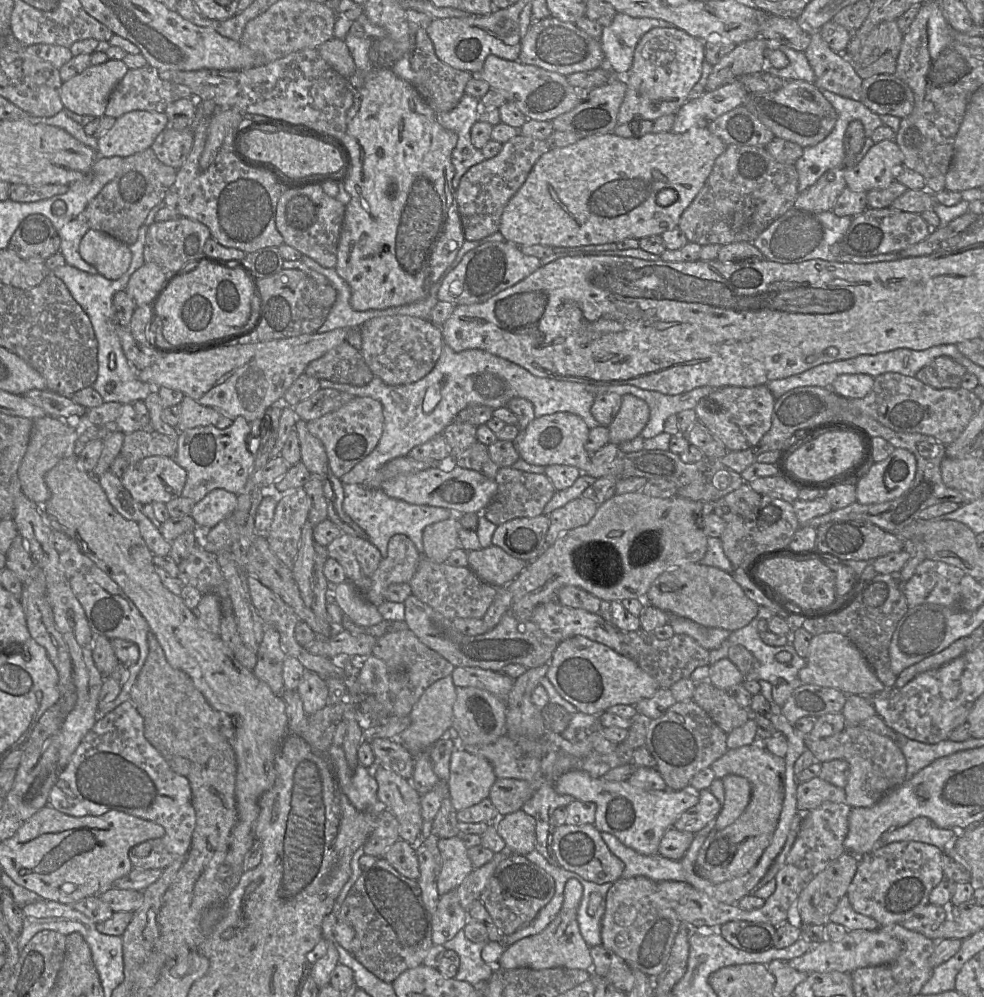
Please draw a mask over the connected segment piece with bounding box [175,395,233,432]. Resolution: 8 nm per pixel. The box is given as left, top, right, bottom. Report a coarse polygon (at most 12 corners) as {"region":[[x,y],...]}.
{"region":[[186,395],[180,403],[178,432],[208,425],[225,429],[233,422],[215,408]]}

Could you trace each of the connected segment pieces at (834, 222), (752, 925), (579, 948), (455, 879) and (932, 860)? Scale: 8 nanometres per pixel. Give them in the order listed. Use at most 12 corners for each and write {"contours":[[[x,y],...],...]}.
{"contours":[[[792,207],[752,244],[765,259],[857,264],[910,257],[843,253],[852,217]],[[730,921],[716,929],[734,947],[765,952],[776,928]],[[583,887],[564,902],[540,933],[505,948],[497,968],[592,971],[577,910]],[[459,836],[441,839],[438,893],[457,889],[474,868]],[[901,841],[858,857],[846,892],[880,926],[929,904],[943,850]]]}

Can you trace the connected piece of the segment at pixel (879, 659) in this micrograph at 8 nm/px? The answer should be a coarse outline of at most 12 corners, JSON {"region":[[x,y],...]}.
{"region":[[900,571],[859,582],[841,613],[804,620],[812,636],[844,635],[882,684],[889,646],[909,609]]}

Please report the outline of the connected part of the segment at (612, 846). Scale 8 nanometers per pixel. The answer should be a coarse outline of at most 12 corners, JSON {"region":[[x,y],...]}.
{"region":[[606,832],[601,837],[624,863],[622,879],[686,880],[681,861],[640,854]]}

